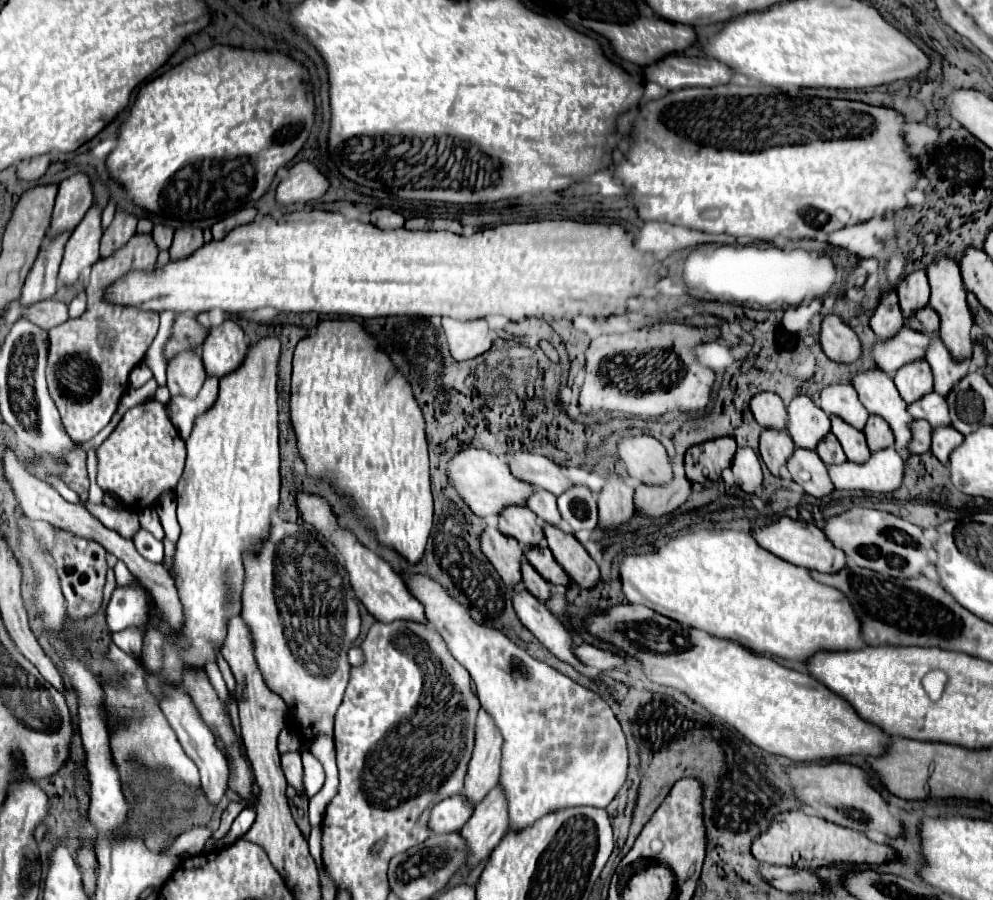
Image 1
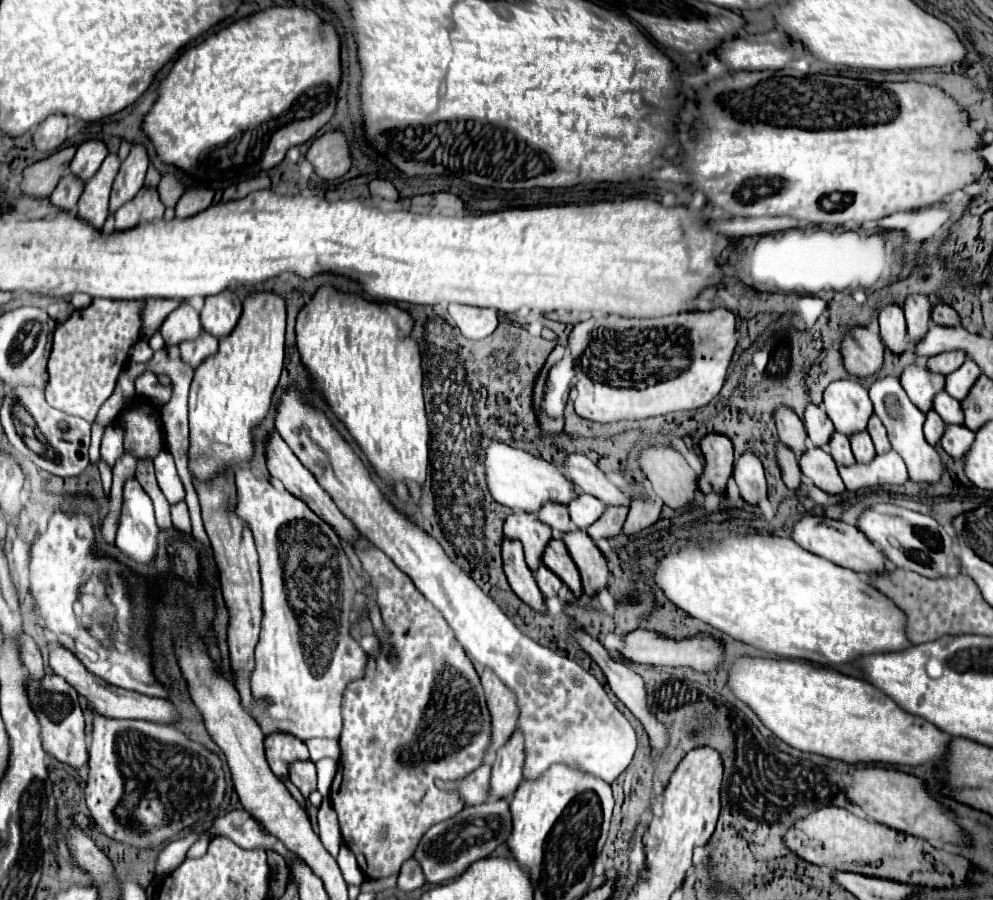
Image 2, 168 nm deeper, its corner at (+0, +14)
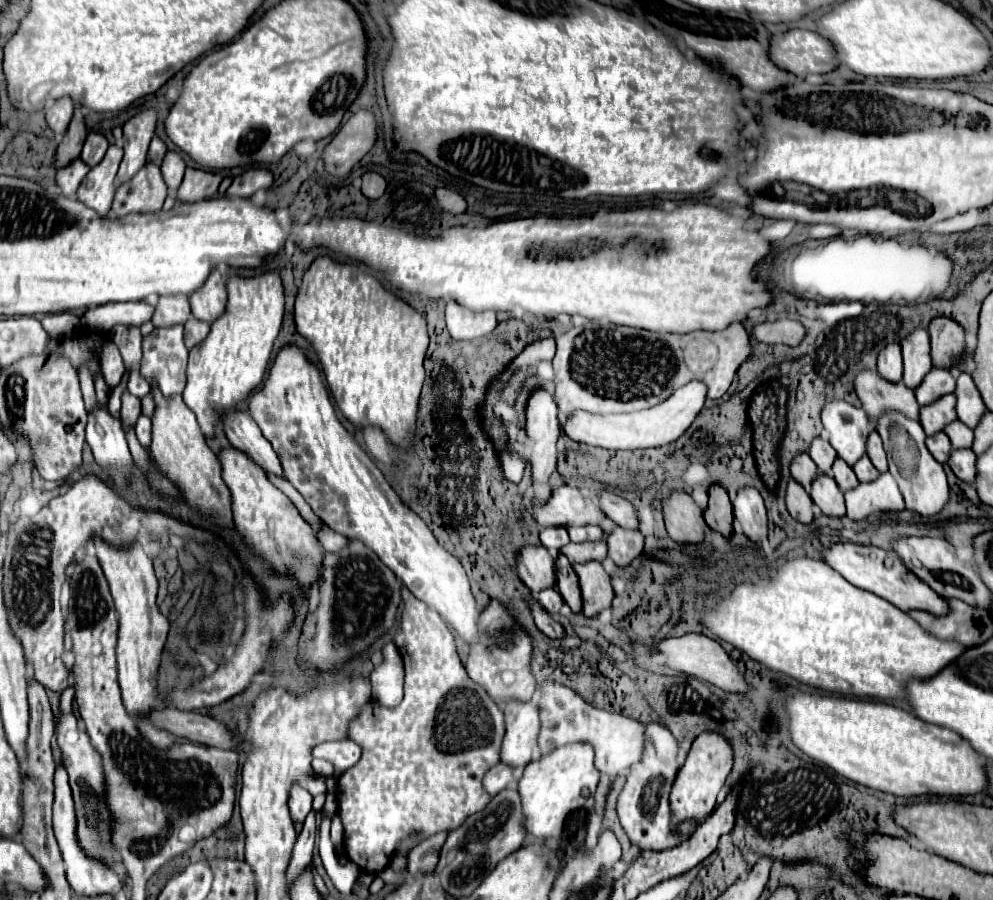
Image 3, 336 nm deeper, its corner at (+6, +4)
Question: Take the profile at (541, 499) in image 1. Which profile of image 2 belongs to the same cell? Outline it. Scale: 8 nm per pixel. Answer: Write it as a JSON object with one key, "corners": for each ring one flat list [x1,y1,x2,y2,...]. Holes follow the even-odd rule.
{"corners":[[546,503,542,505,542,509,538,511,540,521,546,521,554,533,566,533,572,531,572,521,568,515,566,505,554,505,554,503]]}

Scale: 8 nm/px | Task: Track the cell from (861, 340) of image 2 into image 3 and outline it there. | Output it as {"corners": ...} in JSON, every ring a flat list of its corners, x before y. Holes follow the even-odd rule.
{"corners":[[862,371,854,381,856,393,862,401,862,409,868,421,876,429,876,421,886,411,900,411,912,421,920,421,920,405,916,403,914,391,904,387,904,383,888,383,876,371]]}

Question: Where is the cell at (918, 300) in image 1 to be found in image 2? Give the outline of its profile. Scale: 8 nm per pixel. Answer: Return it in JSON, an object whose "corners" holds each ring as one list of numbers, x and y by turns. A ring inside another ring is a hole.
{"corners":[[908,295,904,303,906,313,906,327,910,343,922,339,930,327,930,301,926,295]]}

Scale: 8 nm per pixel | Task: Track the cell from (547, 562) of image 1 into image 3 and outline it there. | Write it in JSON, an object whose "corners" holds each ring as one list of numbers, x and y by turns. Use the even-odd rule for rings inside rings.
{"corners":[[558,555,558,559,556,559,556,583,558,583,556,587,558,587,560,595,564,597,564,601,568,603,568,607,574,613,580,613,582,611,582,597,580,597,578,575,564,555]]}

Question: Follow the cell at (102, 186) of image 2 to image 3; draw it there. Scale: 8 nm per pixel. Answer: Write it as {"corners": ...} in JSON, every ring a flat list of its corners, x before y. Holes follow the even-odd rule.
{"corners":[[110,145,104,159,88,171,88,175,82,179,78,187,76,197,84,205,96,209,100,215,106,215,112,207,112,199,116,191,114,179,116,179,120,161,122,161,122,149,116,145]]}

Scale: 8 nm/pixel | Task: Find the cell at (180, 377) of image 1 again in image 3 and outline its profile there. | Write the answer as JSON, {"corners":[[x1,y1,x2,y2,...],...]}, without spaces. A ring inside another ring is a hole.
{"corners":[[168,295,168,297,158,297,152,323,154,327,168,327,174,323,186,323,188,317,190,317,188,295]]}

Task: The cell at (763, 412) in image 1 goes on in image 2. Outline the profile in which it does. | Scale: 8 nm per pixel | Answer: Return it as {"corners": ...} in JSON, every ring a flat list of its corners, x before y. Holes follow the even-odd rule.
{"corners":[[782,405,774,411,774,421,780,441,788,445,796,455,802,455,806,451,806,437,808,437,802,419,790,407]]}

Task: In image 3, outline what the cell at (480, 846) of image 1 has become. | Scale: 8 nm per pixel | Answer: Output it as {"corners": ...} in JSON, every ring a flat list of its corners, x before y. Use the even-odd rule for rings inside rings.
{"corners":[[512,699,512,703,504,707,504,715,506,715,506,737,502,743,502,761,512,767,524,767,536,755,536,737,540,733,540,711,536,711,536,703,532,701,516,703,516,699]]}

